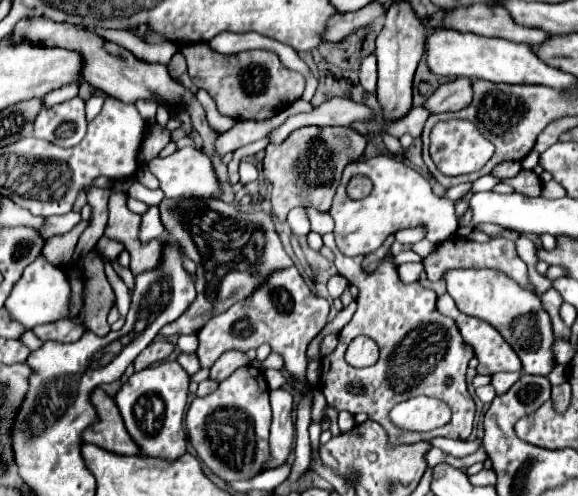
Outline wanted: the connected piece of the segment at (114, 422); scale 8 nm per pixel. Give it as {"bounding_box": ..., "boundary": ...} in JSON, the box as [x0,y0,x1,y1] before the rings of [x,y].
{"bounding_box":[84,388,142,456],"boundary":[[[96,388],[92,392],[92,404],[96,406],[100,420],[84,430],[84,442],[96,444],[112,454],[142,456],[140,448],[136,448],[136,442],[132,440],[132,436],[128,436],[128,430],[124,428],[124,420],[116,408],[114,398],[110,398],[102,388]]]}

